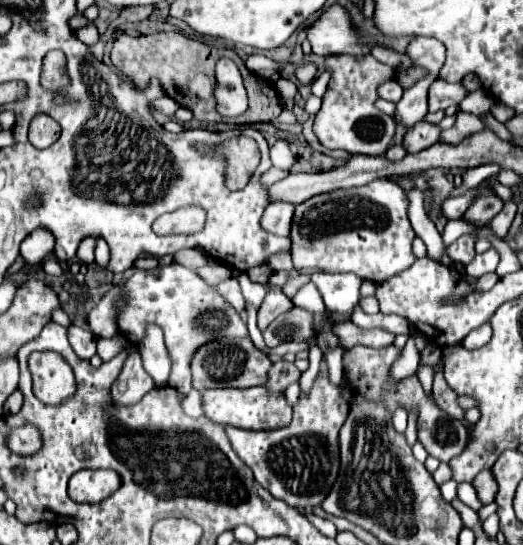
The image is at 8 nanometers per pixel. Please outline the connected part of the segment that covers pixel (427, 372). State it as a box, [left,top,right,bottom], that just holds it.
[417,364,433,392]

